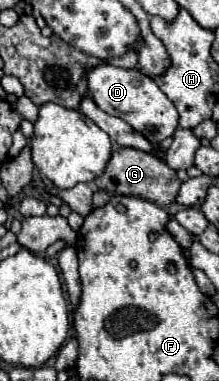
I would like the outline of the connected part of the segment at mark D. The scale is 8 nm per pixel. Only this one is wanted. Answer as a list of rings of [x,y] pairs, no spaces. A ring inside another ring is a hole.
[[[97,65],[87,71],[87,87],[89,97],[101,107],[105,113],[117,115],[127,121],[135,131],[139,131],[147,141],[159,143],[175,133],[179,127],[179,113],[175,105],[167,99],[167,95],[159,89],[159,85],[143,75],[139,69],[123,69],[113,65]]]

